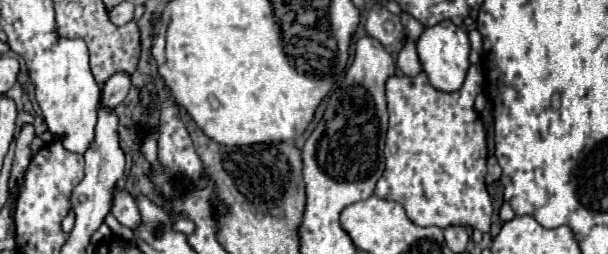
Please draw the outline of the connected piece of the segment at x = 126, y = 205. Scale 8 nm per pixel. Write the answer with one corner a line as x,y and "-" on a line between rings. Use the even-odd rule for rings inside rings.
116,188
116,190
114,190
110,212
116,216
116,220
118,220
122,226
136,228
136,226
140,224
140,214
138,214
136,200
134,200
124,188

